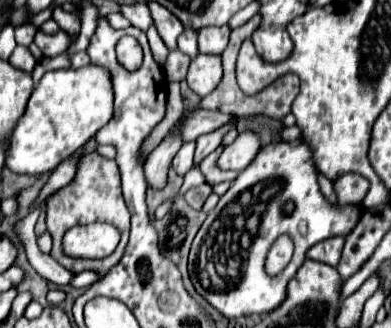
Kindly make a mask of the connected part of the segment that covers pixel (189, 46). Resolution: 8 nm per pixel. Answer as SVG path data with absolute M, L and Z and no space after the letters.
M185 28L183 34L177 38L177 48L185 54L189 54L191 58L195 58L199 54L197 50L197 30L191 30L191 28Z

